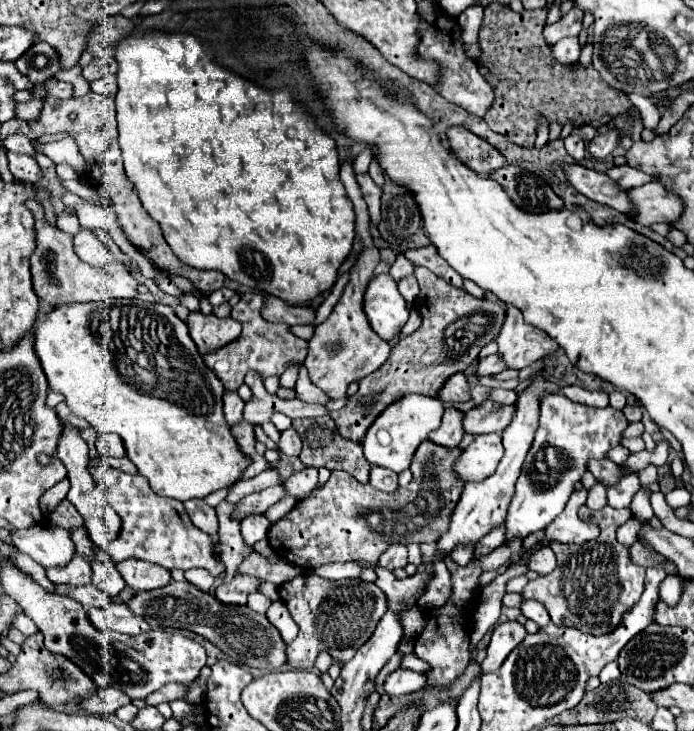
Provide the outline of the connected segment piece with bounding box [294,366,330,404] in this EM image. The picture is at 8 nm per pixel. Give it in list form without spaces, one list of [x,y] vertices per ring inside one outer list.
[[[300,366],[300,372],[298,372],[298,380],[296,380],[294,390],[296,390],[296,398],[306,402],[306,404],[328,404],[328,400],[330,400],[318,386],[314,386],[310,382],[308,372],[302,366]]]

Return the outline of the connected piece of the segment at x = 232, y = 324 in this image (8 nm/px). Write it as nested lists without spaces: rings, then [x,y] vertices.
[[[190,312],[186,324],[202,356],[208,352],[216,352],[218,348],[234,342],[240,336],[240,328],[242,328],[232,318],[216,318],[214,314],[204,316],[202,312]]]

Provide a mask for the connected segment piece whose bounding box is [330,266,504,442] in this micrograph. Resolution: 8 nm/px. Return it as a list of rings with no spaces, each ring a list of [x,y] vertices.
[[[416,266],[414,276],[420,284],[420,294],[414,300],[414,308],[422,316],[422,326],[412,336],[398,340],[388,362],[360,380],[360,388],[348,400],[348,404],[330,414],[340,436],[346,440],[362,442],[366,430],[384,412],[386,404],[394,404],[394,400],[400,400],[406,394],[438,398],[442,384],[446,384],[452,374],[464,372],[474,362],[478,352],[498,336],[504,324],[504,312],[498,300],[478,300],[468,292],[450,286],[446,280],[422,266]]]

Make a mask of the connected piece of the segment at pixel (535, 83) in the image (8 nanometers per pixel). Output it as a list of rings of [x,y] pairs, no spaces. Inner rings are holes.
[[[496,2],[484,8],[484,22],[480,30],[482,54],[478,60],[478,70],[494,86],[496,94],[496,102],[484,120],[492,131],[506,136],[518,146],[534,144],[540,118],[548,120],[548,124],[558,122],[562,126],[570,120],[574,128],[582,128],[604,116],[616,118],[622,114],[632,114],[634,108],[628,96],[610,88],[592,66],[584,68],[580,62],[560,64],[554,60],[552,46],[548,46],[542,36],[546,14],[548,8],[524,10],[518,14]],[[518,19],[524,21],[524,26],[518,26]]]

